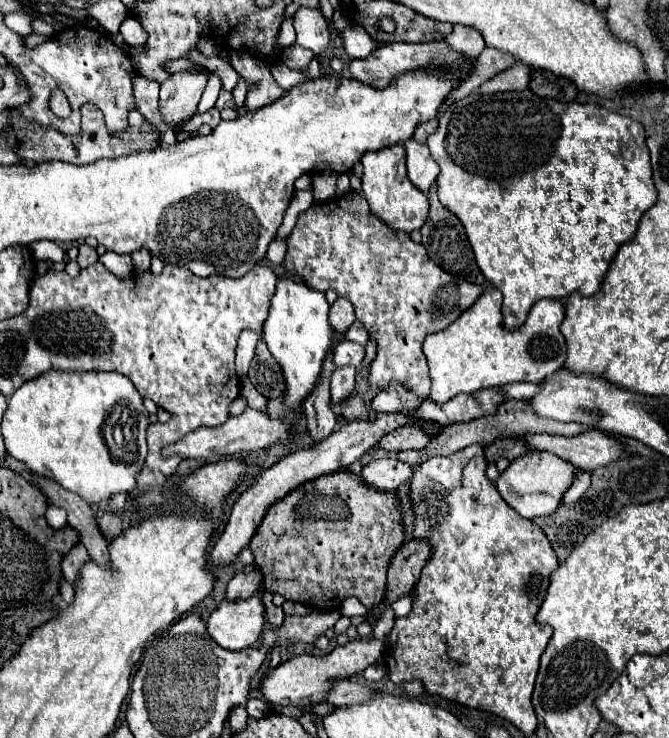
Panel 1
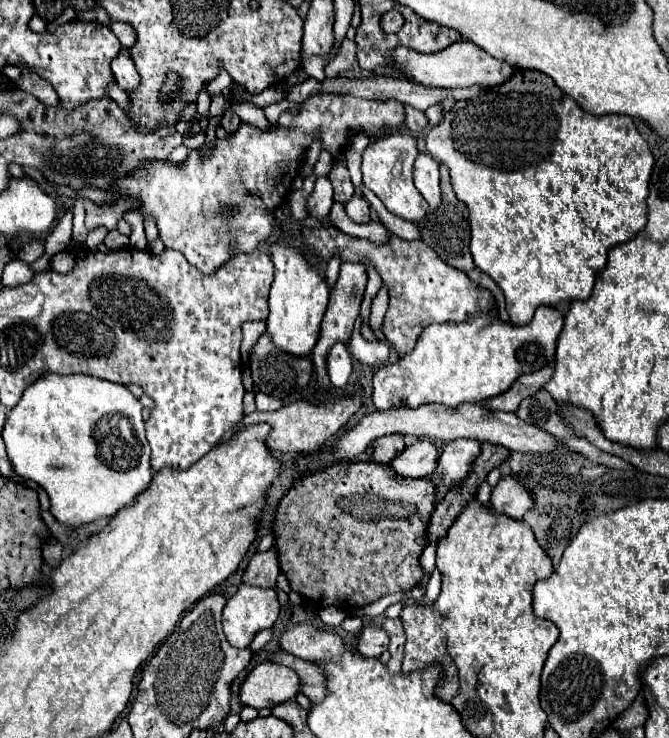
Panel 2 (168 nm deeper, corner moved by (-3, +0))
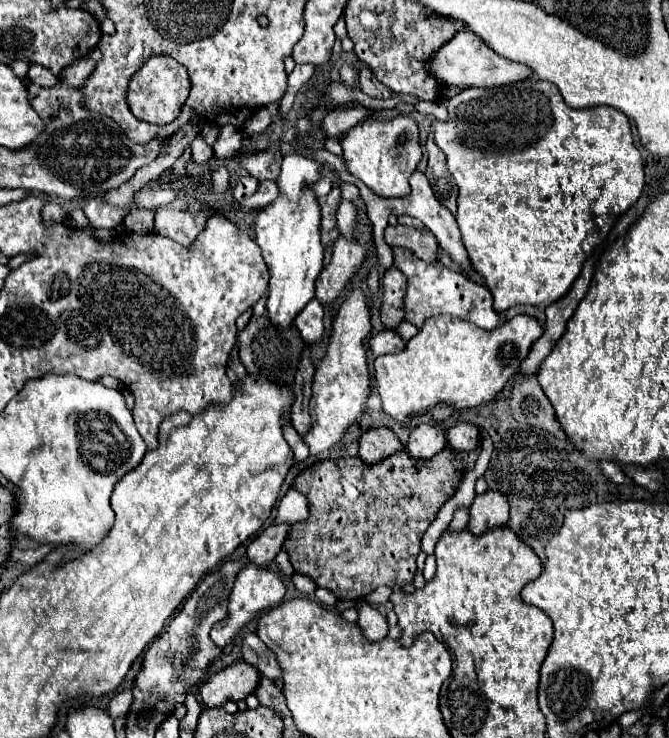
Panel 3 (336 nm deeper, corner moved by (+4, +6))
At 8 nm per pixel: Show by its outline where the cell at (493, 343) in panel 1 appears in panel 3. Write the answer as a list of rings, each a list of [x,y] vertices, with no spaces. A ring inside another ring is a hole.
[[[447,315],[431,317],[423,329],[397,355],[381,355],[373,363],[377,391],[383,409],[399,423],[427,413],[435,405],[449,405],[457,411],[473,409],[493,401],[505,383],[519,371],[531,345],[541,337],[543,327],[535,317],[517,315],[493,331],[453,319]]]

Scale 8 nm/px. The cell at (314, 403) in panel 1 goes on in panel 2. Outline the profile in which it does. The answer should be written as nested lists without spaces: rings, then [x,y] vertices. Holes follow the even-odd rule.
[[[342,263],[340,265],[340,277],[338,283],[332,287],[330,291],[330,303],[326,309],[326,315],[322,319],[322,331],[320,331],[320,339],[312,349],[312,363],[314,363],[314,371],[316,371],[316,381],[320,385],[320,389],[328,391],[332,387],[330,379],[328,379],[328,369],[326,369],[326,357],[328,351],[336,345],[336,343],[346,343],[354,331],[354,321],[360,313],[360,301],[364,295],[364,287],[366,287],[366,269],[360,267],[358,263]]]

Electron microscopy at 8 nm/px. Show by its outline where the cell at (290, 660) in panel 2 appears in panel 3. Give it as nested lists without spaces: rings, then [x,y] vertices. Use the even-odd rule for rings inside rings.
[[[247,631],[243,635],[241,653],[243,653],[243,661],[253,665],[255,669],[259,669],[265,677],[281,679],[281,669],[275,661],[275,655],[267,649],[267,645],[263,645],[263,641],[259,641],[259,637],[255,633]]]

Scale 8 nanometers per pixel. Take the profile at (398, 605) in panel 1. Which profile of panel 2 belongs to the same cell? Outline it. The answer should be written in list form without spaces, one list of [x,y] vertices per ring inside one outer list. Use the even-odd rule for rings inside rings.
[[[434,571],[434,573],[432,573],[432,577],[430,577],[430,581],[428,581],[428,585],[426,585],[424,599],[434,603],[434,601],[436,601],[436,597],[438,597],[438,593],[440,593],[440,573],[438,573],[438,571]]]

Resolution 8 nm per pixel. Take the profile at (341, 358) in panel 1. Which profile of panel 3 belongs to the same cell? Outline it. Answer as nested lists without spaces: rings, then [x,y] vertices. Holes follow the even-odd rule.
[[[381,331],[375,337],[371,337],[369,347],[373,351],[373,355],[385,355],[385,353],[399,353],[403,351],[407,345],[407,341],[403,341],[395,331]]]

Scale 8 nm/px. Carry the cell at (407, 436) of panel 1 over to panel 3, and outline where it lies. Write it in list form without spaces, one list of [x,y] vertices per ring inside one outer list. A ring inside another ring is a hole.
[[[387,427],[369,429],[361,435],[361,441],[359,441],[359,457],[363,463],[369,463],[369,465],[379,463],[385,457],[389,457],[391,453],[401,451],[401,449],[403,445],[399,437]]]

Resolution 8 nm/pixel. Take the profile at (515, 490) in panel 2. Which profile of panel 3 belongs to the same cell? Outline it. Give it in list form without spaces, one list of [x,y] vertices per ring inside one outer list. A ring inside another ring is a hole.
[[[485,491],[477,495],[469,507],[467,529],[473,535],[481,535],[497,525],[505,525],[509,519],[509,503],[505,495],[495,491]]]

